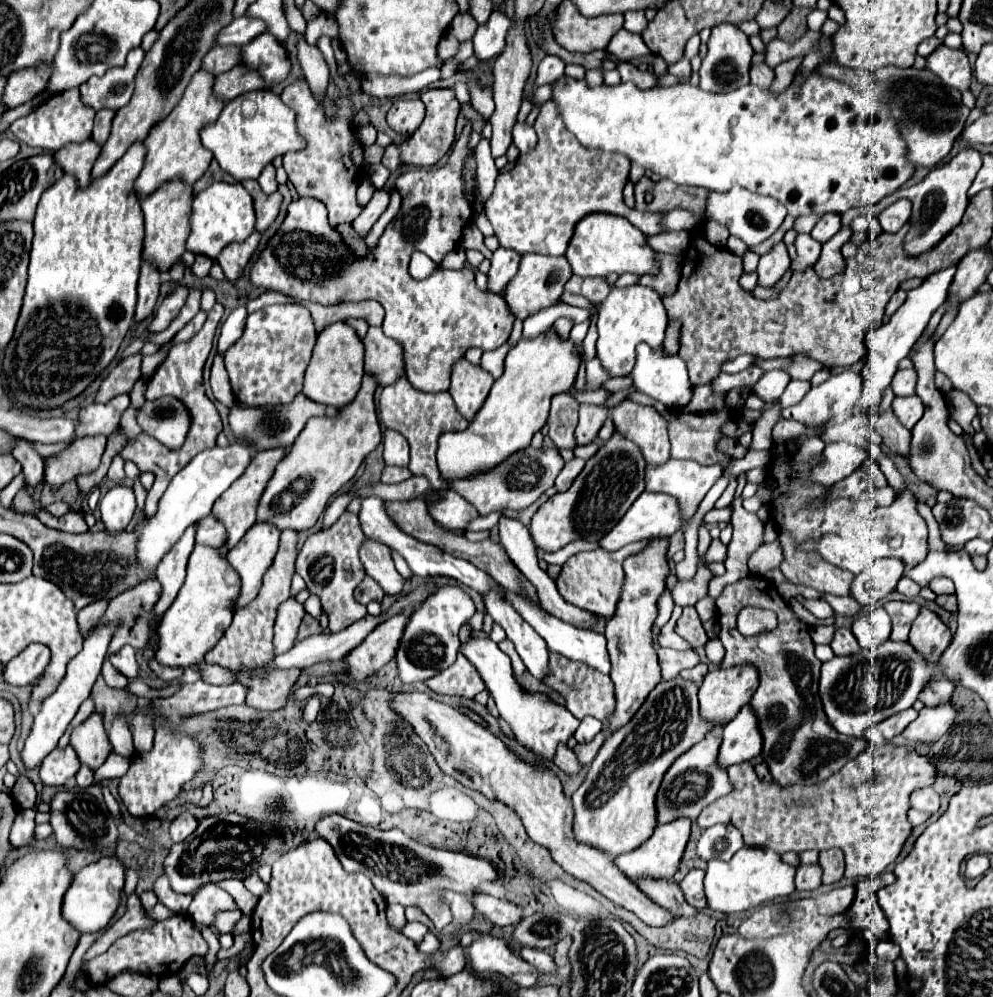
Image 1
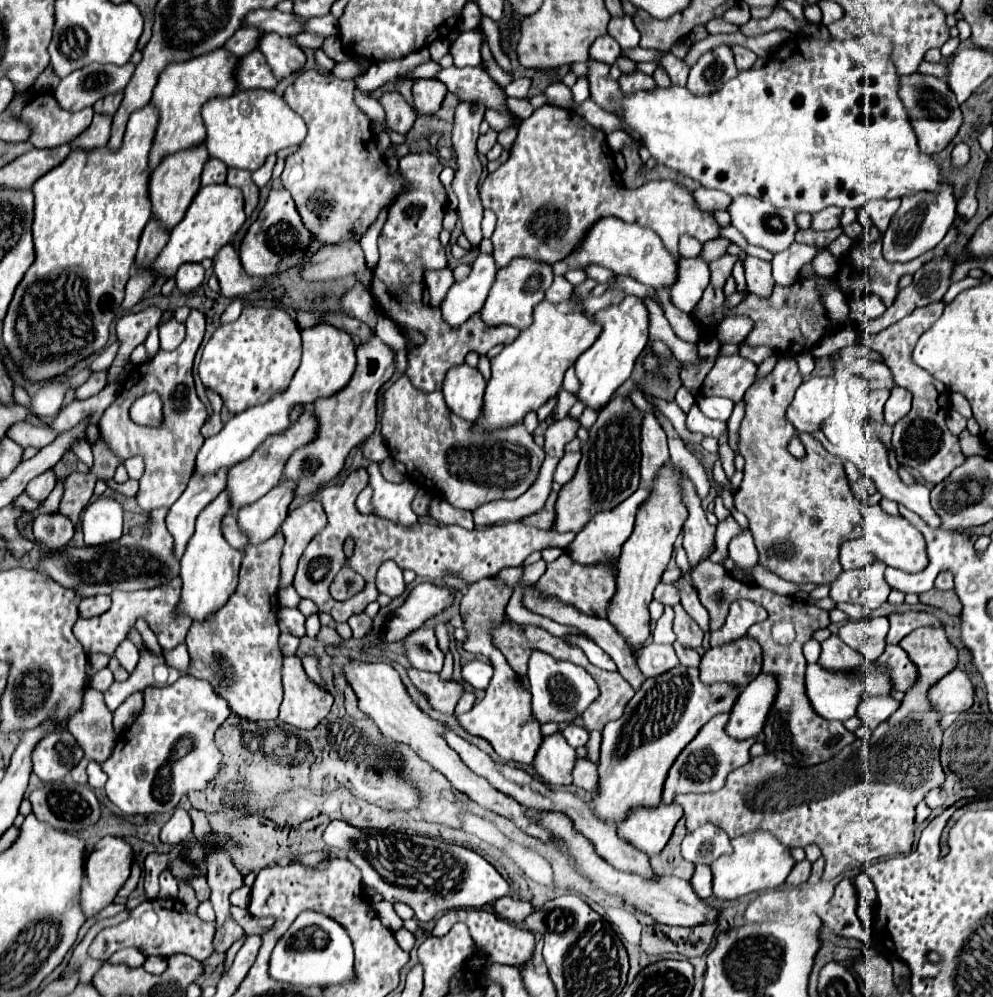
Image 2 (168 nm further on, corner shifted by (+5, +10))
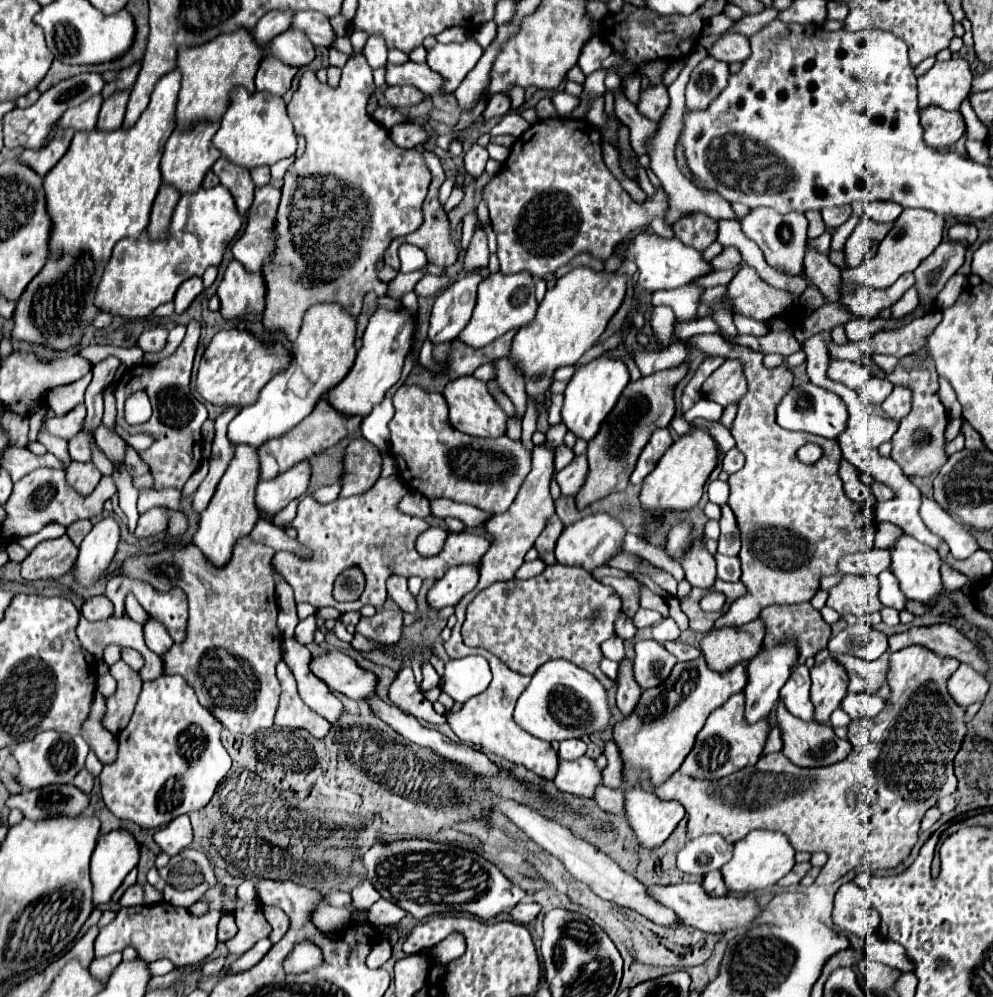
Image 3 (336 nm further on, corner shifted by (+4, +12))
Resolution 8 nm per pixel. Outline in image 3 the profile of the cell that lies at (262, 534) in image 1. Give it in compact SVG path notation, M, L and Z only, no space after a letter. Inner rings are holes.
M305 460L305 462L293 466L291 470L287 470L285 474L281 474L273 480L259 482L257 492L255 492L257 510L261 514L275 516L291 500L299 498L307 490L309 476L311 476L311 470L309 470L309 462Z

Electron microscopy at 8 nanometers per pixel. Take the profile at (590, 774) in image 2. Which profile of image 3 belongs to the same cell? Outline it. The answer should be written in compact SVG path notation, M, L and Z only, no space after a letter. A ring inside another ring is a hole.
M597 786L597 794L593 796L595 802L599 804L601 810L609 812L609 814L623 814L623 804L625 804L625 796L623 790L617 788L607 788L607 786Z

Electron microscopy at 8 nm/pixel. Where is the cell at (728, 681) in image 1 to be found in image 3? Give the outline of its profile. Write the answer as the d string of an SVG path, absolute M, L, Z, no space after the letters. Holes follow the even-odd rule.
M757 618L739 628L711 630L701 640L701 652L705 662L715 672L727 672L735 664L749 662L761 652L765 626Z

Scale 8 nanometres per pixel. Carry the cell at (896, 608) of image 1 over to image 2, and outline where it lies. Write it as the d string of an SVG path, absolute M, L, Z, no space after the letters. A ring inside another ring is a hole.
M906 612L906 614L892 614L890 616L890 632L886 636L886 644L898 644L908 632L930 626L930 628L942 628L942 622L928 612Z

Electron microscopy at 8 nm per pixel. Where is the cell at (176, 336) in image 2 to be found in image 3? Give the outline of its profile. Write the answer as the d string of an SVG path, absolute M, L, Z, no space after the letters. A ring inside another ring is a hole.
M157 326L157 328L151 328L151 330L143 332L141 338L137 340L137 346L141 346L143 352L159 354L167 344L167 336L169 336L169 330L163 328L163 326Z

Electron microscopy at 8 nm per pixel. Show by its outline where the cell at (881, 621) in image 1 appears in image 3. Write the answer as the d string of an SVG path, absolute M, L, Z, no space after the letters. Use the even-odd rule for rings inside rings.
M857 622L855 626L847 626L847 628L841 630L837 636L833 636L833 638L829 640L827 648L831 650L831 654L855 654L855 656L865 658L865 660L871 662L871 660L877 660L877 658L887 650L887 634L871 628L869 624Z

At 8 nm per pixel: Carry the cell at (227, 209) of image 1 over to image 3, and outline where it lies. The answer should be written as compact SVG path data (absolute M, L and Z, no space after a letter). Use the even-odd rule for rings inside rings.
M219 184L219 186L209 188L209 190L201 188L193 194L183 194L183 198L179 200L179 204L173 212L169 236L167 236L165 242L151 246L151 240L143 232L137 240L125 238L125 240L115 244L113 254L111 254L107 266L105 266L103 278L101 278L99 288L97 288L97 306L101 310L109 310L111 314L115 314L115 316L119 314L123 318L145 318L145 316L149 316L159 304L173 300L181 282L185 282L191 276L203 276L207 266L219 266L227 244L237 236L241 224L243 224L243 220L237 212L237 206L233 206L233 196L229 194L229 190L225 190L225 186Z

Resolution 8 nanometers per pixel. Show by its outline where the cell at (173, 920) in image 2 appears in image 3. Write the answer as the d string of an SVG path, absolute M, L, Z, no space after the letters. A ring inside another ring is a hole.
M221 882L217 884L217 888L205 894L205 900L211 902L211 908L203 916L193 916L187 908L177 908L169 902L121 908L117 912L117 918L99 930L99 936L95 940L95 956L109 956L113 952L121 952L127 946L133 946L145 962L153 962L159 958L169 958L175 966L191 966L203 962L207 956L213 954L217 946L217 924L221 912L231 904L227 898L223 898Z

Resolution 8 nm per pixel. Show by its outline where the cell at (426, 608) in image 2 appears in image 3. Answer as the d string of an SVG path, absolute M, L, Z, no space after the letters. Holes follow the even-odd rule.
M453 566L453 570L439 578L427 592L427 606L433 610L457 606L457 602L477 586L477 580L477 566Z

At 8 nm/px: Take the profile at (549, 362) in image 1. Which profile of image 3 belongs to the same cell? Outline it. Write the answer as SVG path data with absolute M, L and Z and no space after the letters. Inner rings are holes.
M575 268L569 274L561 276L555 284L553 290L547 290L543 302L539 304L537 316L531 324L523 326L511 344L511 352L509 358L513 360L513 364L527 376L547 376L553 378L553 372L561 366L569 366L569 364L577 364L579 358L599 340L599 336L603 334L603 330L607 328L611 316L617 312L617 308L621 306L625 296L625 278L623 276L615 276L615 274L605 274L605 272L593 272L591 268Z

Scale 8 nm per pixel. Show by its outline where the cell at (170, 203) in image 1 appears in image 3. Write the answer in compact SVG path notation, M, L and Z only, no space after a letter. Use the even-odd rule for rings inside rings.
M203 122L203 124L193 126L193 130L175 130L169 136L163 158L161 158L163 184L177 188L181 194L195 192L195 190L201 188L201 182L203 182L205 174L209 172L209 168L221 156L221 152L211 144L211 138L217 132L217 126L219 126L219 122L209 122L209 124Z

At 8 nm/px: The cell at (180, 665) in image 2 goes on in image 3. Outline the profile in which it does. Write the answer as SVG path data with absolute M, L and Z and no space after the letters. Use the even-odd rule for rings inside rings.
M149 618L145 622L145 644L149 650L153 650L155 654L165 654L165 650L169 650L173 646L173 638L169 638L169 632L165 630L165 626L153 618Z

